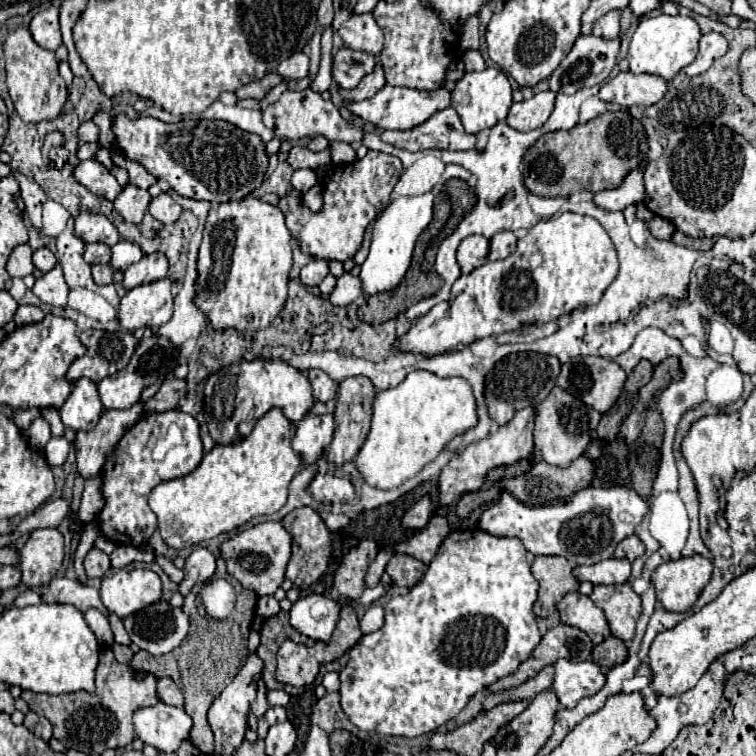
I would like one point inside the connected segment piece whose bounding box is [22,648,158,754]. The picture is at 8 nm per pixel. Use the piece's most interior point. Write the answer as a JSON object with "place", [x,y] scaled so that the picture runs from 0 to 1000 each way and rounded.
{"place":[115,955]}

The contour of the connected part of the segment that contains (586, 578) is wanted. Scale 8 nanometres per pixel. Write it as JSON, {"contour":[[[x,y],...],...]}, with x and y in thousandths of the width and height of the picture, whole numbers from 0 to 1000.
{"contour":[[[804,738],[788,743],[783,749],[762,749],[757,754],[765,770],[783,770],[783,772],[825,772],[833,765],[833,743],[828,738]]]}

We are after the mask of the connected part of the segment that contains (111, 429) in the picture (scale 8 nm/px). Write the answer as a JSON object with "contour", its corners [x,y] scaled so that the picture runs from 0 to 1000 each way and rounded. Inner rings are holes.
{"contour":[[[183,529],[177,537],[167,542],[140,542],[122,569],[101,574],[101,614],[103,627],[111,635],[132,627],[140,606],[151,598],[161,574],[185,553],[188,545],[188,529]]]}

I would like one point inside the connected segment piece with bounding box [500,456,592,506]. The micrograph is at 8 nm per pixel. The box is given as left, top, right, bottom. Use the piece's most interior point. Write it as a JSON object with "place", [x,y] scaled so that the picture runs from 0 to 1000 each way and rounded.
{"place":[718,639]}

